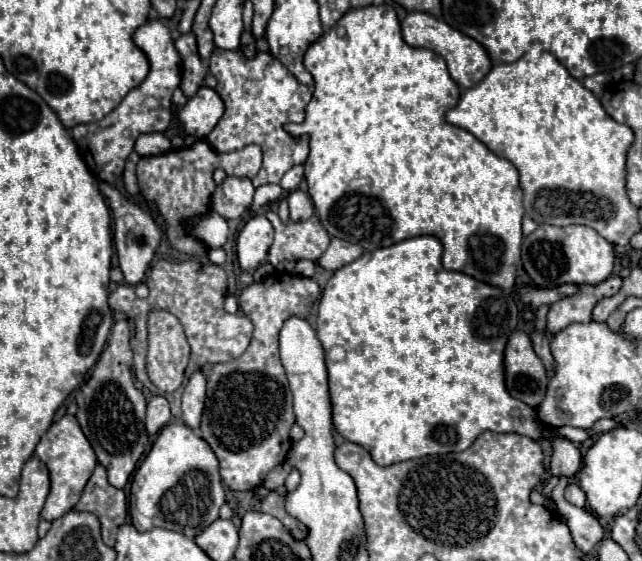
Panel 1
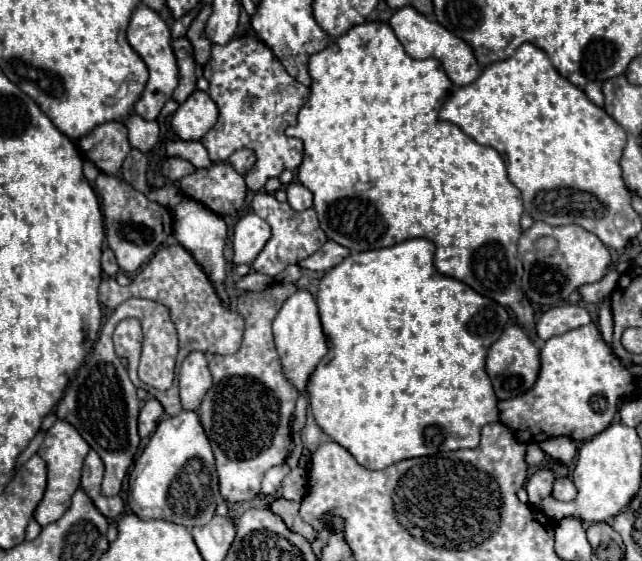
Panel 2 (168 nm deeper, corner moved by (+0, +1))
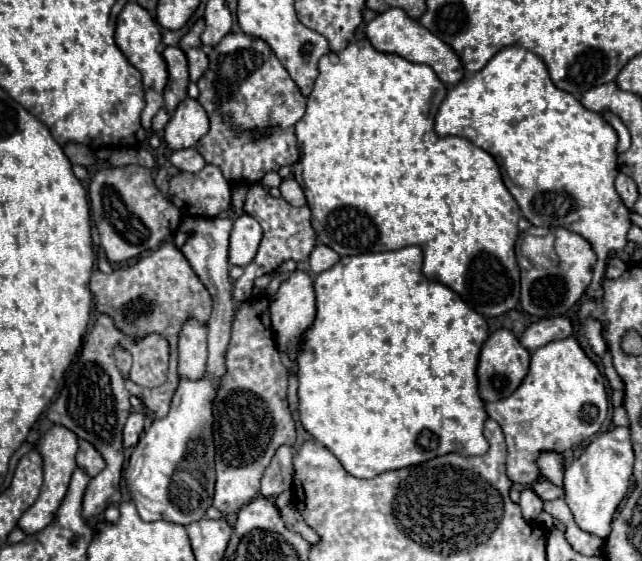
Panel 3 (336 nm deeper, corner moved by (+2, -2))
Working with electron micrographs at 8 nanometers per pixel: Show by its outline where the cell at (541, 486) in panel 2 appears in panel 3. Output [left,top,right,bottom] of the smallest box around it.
[520,488,542,522]

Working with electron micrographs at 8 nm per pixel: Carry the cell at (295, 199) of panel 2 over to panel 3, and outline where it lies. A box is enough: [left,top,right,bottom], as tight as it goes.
[280,178,306,206]

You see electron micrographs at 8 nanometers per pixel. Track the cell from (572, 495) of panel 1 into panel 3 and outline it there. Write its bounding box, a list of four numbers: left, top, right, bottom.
[530,480,564,500]

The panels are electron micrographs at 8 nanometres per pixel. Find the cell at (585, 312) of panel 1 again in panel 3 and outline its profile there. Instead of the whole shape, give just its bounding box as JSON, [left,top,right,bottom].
[520,316,572,352]

